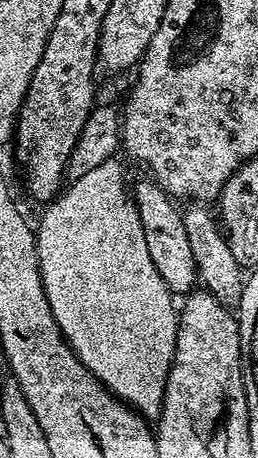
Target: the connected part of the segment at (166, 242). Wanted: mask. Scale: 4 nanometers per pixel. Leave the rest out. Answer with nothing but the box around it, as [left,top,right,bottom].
[133,180,197,296]

